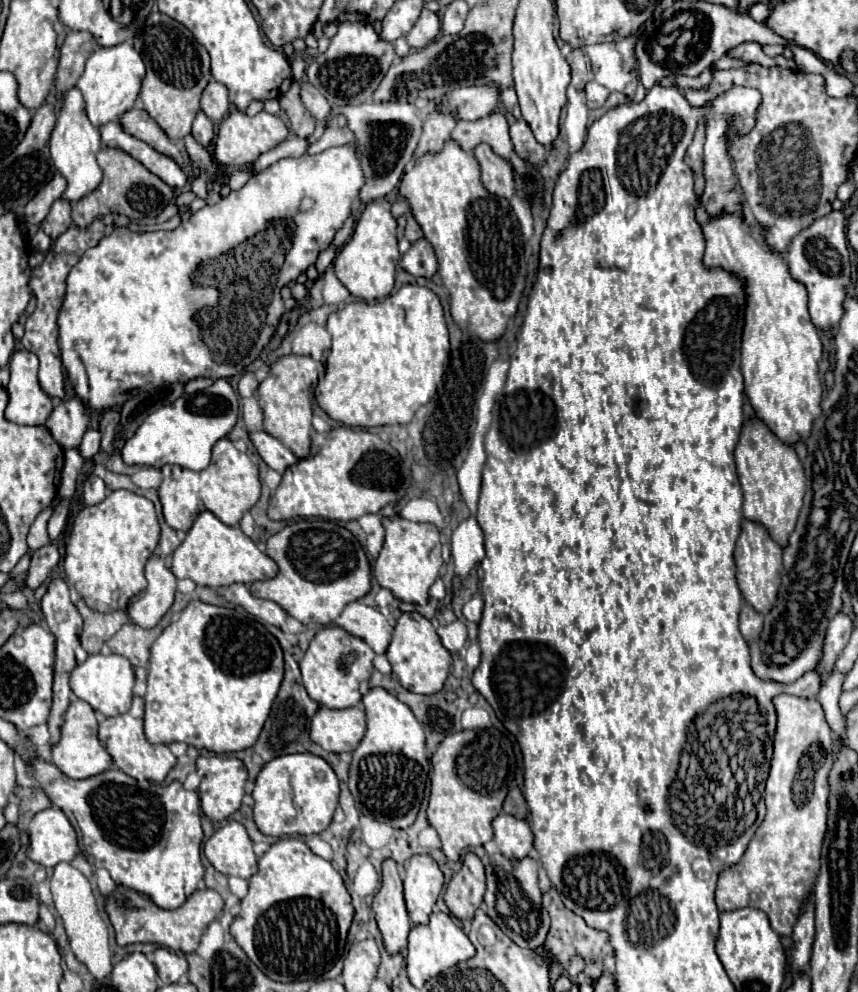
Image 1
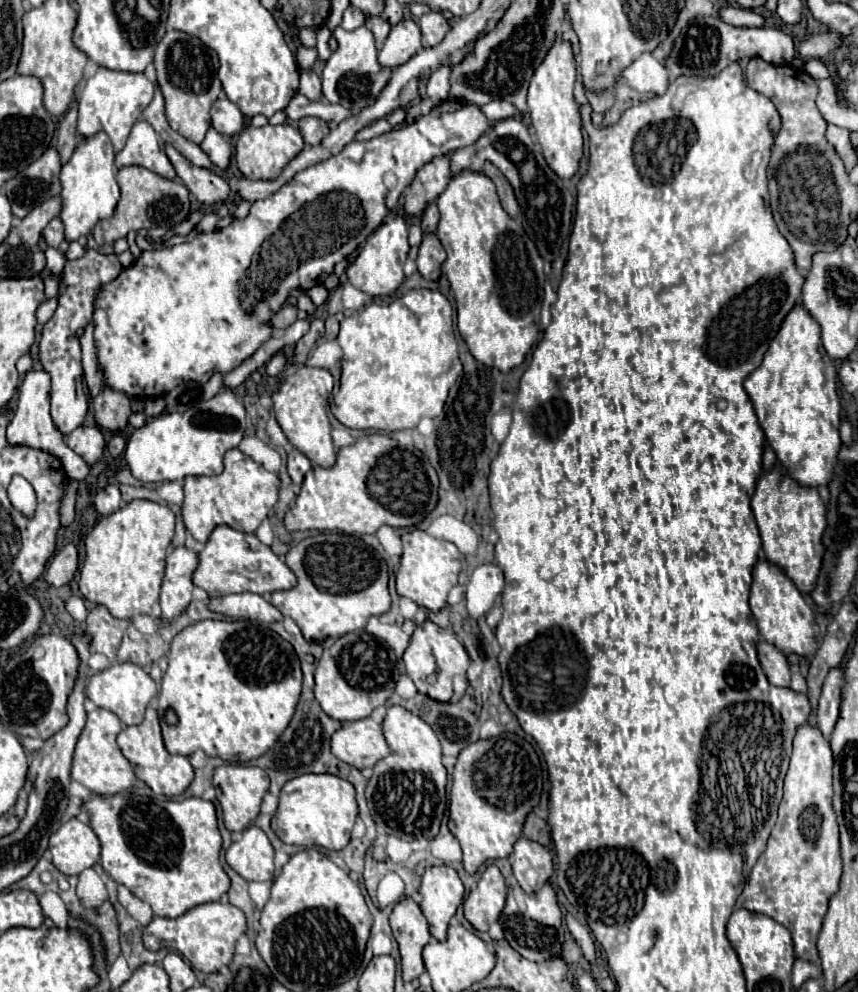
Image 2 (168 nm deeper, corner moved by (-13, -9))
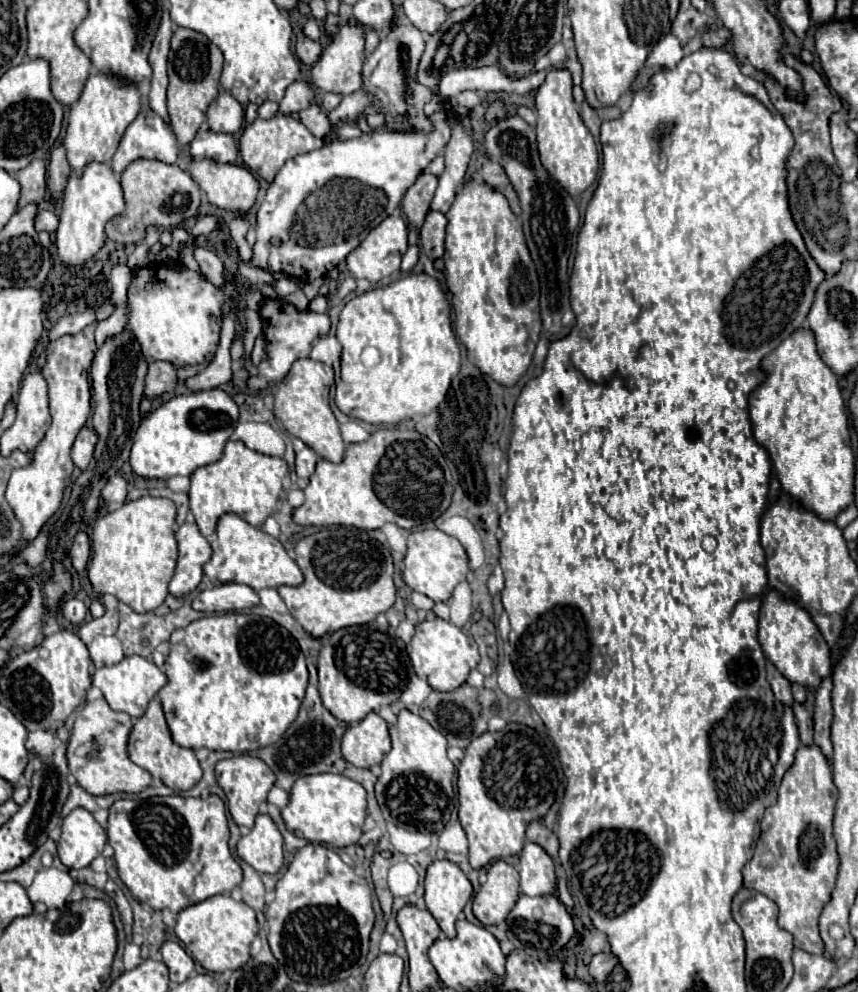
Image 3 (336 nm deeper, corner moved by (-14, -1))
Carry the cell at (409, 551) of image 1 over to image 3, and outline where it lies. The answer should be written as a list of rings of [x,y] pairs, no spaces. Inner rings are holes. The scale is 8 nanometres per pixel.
[[[440,529],[412,531],[408,537],[408,553],[404,557],[404,581],[410,589],[428,595],[434,601],[446,601],[454,587],[462,583],[470,571],[468,555],[456,537],[442,533]]]

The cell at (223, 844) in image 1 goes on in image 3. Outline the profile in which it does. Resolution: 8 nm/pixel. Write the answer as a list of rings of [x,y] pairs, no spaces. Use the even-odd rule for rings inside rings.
[[[258,815],[254,829],[240,837],[236,853],[258,873],[278,873],[284,865],[284,839],[270,815]]]

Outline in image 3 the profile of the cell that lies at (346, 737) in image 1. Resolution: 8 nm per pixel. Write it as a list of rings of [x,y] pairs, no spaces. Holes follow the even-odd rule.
[[[368,713],[360,723],[350,725],[342,737],[344,759],[362,769],[380,765],[388,751],[388,723],[378,713]]]

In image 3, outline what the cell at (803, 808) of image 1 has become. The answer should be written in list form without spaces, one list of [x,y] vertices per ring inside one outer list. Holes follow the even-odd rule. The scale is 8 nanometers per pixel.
[[[800,745],[800,749],[796,751],[796,761],[794,761],[792,769],[786,773],[786,777],[778,789],[776,803],[764,811],[762,833],[760,833],[760,839],[756,845],[754,859],[748,861],[742,871],[744,887],[764,893],[768,899],[772,899],[778,905],[778,911],[780,911],[778,925],[782,929],[786,929],[788,933],[792,933],[794,947],[800,947],[814,955],[822,955],[826,951],[824,941],[818,931],[818,919],[820,919],[824,905],[830,903],[834,883],[838,877],[838,853],[836,853],[836,845],[834,845],[834,837],[832,837],[832,819],[834,819],[836,799],[838,799],[838,791],[836,791],[836,785],[832,783],[832,769],[830,769],[826,757],[822,755],[822,751],[816,745],[812,745],[812,747]],[[764,851],[768,851],[774,857],[772,865],[760,865],[760,855]]]

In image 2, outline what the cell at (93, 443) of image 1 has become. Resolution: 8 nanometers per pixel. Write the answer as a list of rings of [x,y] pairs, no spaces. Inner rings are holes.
[[[39,369],[39,371],[29,371],[19,387],[19,399],[17,399],[17,411],[15,411],[15,417],[11,419],[9,427],[7,427],[7,441],[11,445],[29,445],[29,447],[35,447],[35,449],[45,449],[53,455],[57,455],[65,467],[65,473],[75,479],[75,481],[83,481],[87,477],[87,473],[91,471],[91,465],[85,463],[77,453],[73,453],[65,441],[63,441],[63,435],[61,431],[57,429],[57,425],[53,423],[51,419],[51,413],[49,413],[49,387],[51,387],[51,379],[49,379],[49,373]]]

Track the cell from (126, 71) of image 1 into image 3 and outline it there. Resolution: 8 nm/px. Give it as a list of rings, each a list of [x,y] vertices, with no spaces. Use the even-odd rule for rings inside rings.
[[[92,73],[86,81],[86,87],[78,103],[72,105],[70,115],[68,115],[64,149],[66,149],[66,157],[68,157],[72,171],[80,177],[84,167],[92,161],[110,163],[114,149],[118,149],[118,141],[122,139],[122,133],[126,131],[126,125],[134,121],[138,111],[140,111],[138,87],[118,77],[106,77],[102,73]]]

